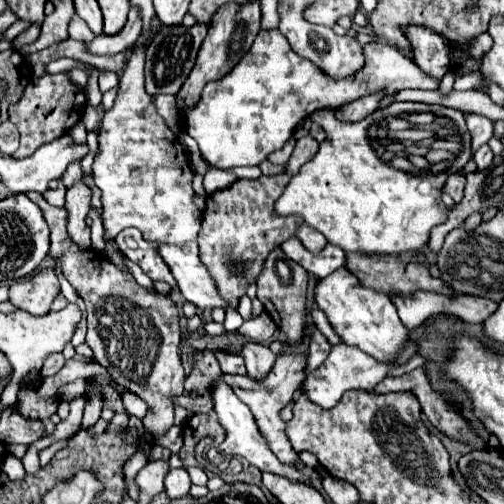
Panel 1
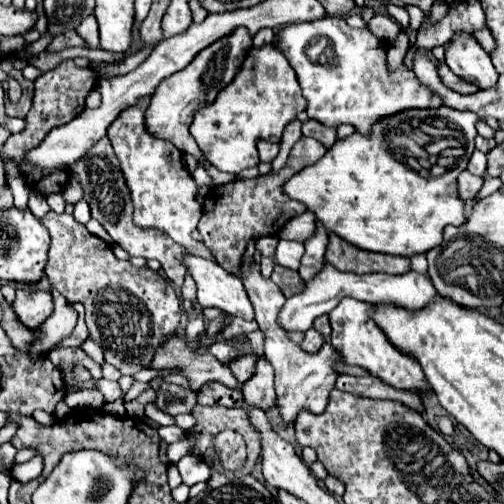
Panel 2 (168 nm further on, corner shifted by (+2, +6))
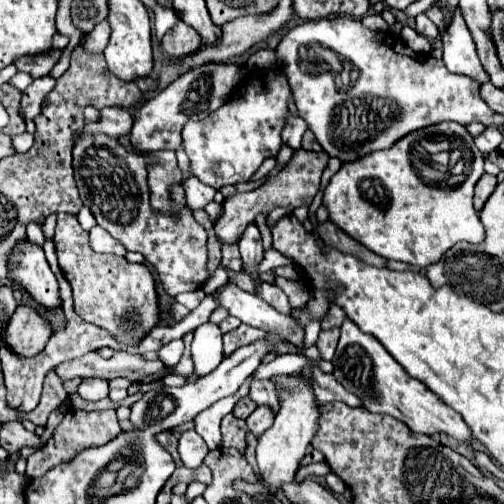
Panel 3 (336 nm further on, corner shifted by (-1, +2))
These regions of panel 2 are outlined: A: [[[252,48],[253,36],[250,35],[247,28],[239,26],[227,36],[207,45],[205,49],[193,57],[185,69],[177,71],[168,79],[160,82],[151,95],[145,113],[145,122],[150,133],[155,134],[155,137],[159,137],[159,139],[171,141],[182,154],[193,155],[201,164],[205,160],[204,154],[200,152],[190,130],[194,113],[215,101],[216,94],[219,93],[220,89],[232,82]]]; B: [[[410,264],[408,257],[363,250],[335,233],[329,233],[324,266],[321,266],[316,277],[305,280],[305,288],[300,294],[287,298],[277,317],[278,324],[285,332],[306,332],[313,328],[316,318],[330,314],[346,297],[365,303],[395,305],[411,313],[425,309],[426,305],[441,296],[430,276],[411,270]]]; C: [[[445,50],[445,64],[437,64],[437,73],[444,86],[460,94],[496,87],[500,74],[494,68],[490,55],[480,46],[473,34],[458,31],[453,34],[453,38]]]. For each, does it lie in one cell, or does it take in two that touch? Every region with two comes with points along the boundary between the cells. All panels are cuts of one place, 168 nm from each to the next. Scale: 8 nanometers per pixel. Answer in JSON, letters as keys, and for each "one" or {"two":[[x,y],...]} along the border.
{"A":"one","B":{"two":[[325,262],[342,271],[360,274],[378,271],[402,274],[410,270]]},"C":{"two":[[444,64],[457,76],[474,84],[479,89]]}}

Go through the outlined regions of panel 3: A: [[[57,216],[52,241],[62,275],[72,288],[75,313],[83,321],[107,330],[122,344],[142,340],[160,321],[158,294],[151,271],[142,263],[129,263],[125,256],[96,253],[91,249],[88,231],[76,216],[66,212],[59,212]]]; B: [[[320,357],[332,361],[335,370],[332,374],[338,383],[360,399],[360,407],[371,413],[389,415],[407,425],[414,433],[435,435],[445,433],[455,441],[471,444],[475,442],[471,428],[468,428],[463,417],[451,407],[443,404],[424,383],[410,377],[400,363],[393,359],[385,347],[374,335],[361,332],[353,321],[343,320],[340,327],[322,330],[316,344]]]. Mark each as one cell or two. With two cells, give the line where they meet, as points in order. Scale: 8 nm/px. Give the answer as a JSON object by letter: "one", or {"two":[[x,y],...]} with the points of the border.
{"A":"one","B":{"two":[[340,327],[339,338],[332,360]]}}

